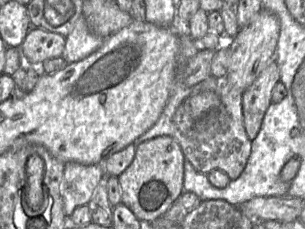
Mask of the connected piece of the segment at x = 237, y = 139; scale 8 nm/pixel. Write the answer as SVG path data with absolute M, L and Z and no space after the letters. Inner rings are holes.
M212 75L192 87L192 94L201 91L215 92L220 98L219 107L202 118L194 119L186 99L173 116L172 137L180 145L185 159L189 160L198 172L207 175L213 170L221 170L230 180L236 180L246 167L252 144L243 123L243 93L233 87L226 77L216 78Z

